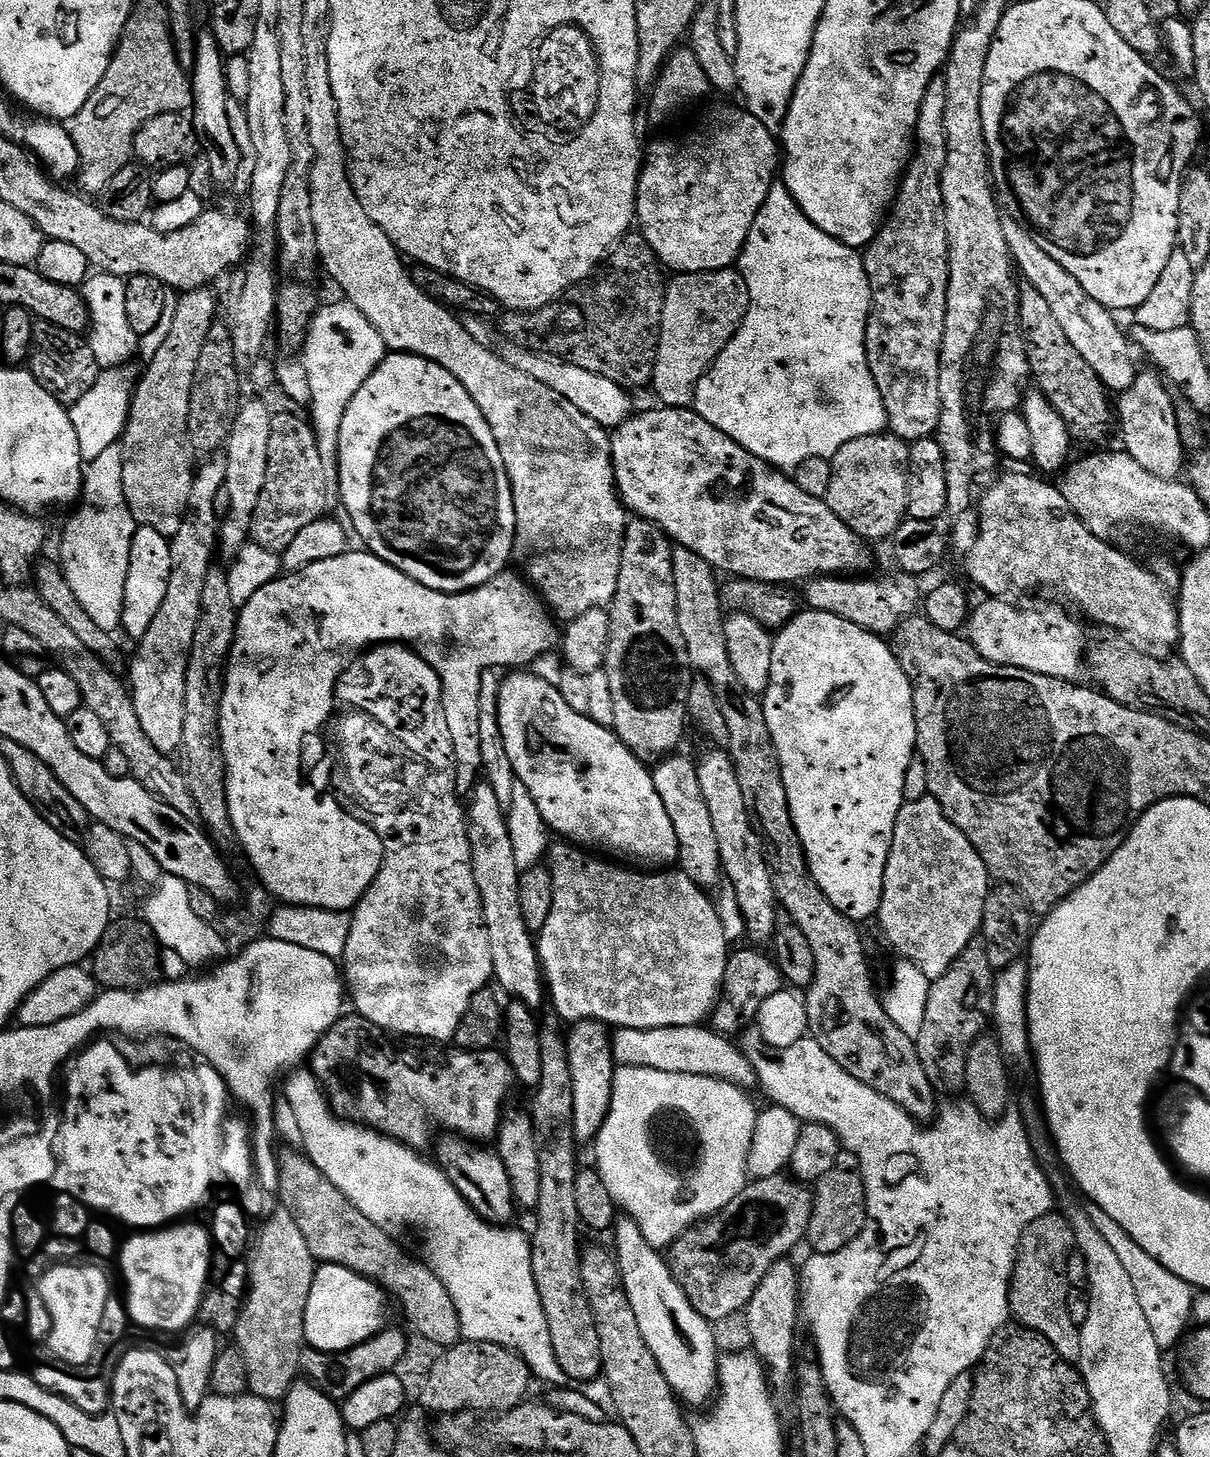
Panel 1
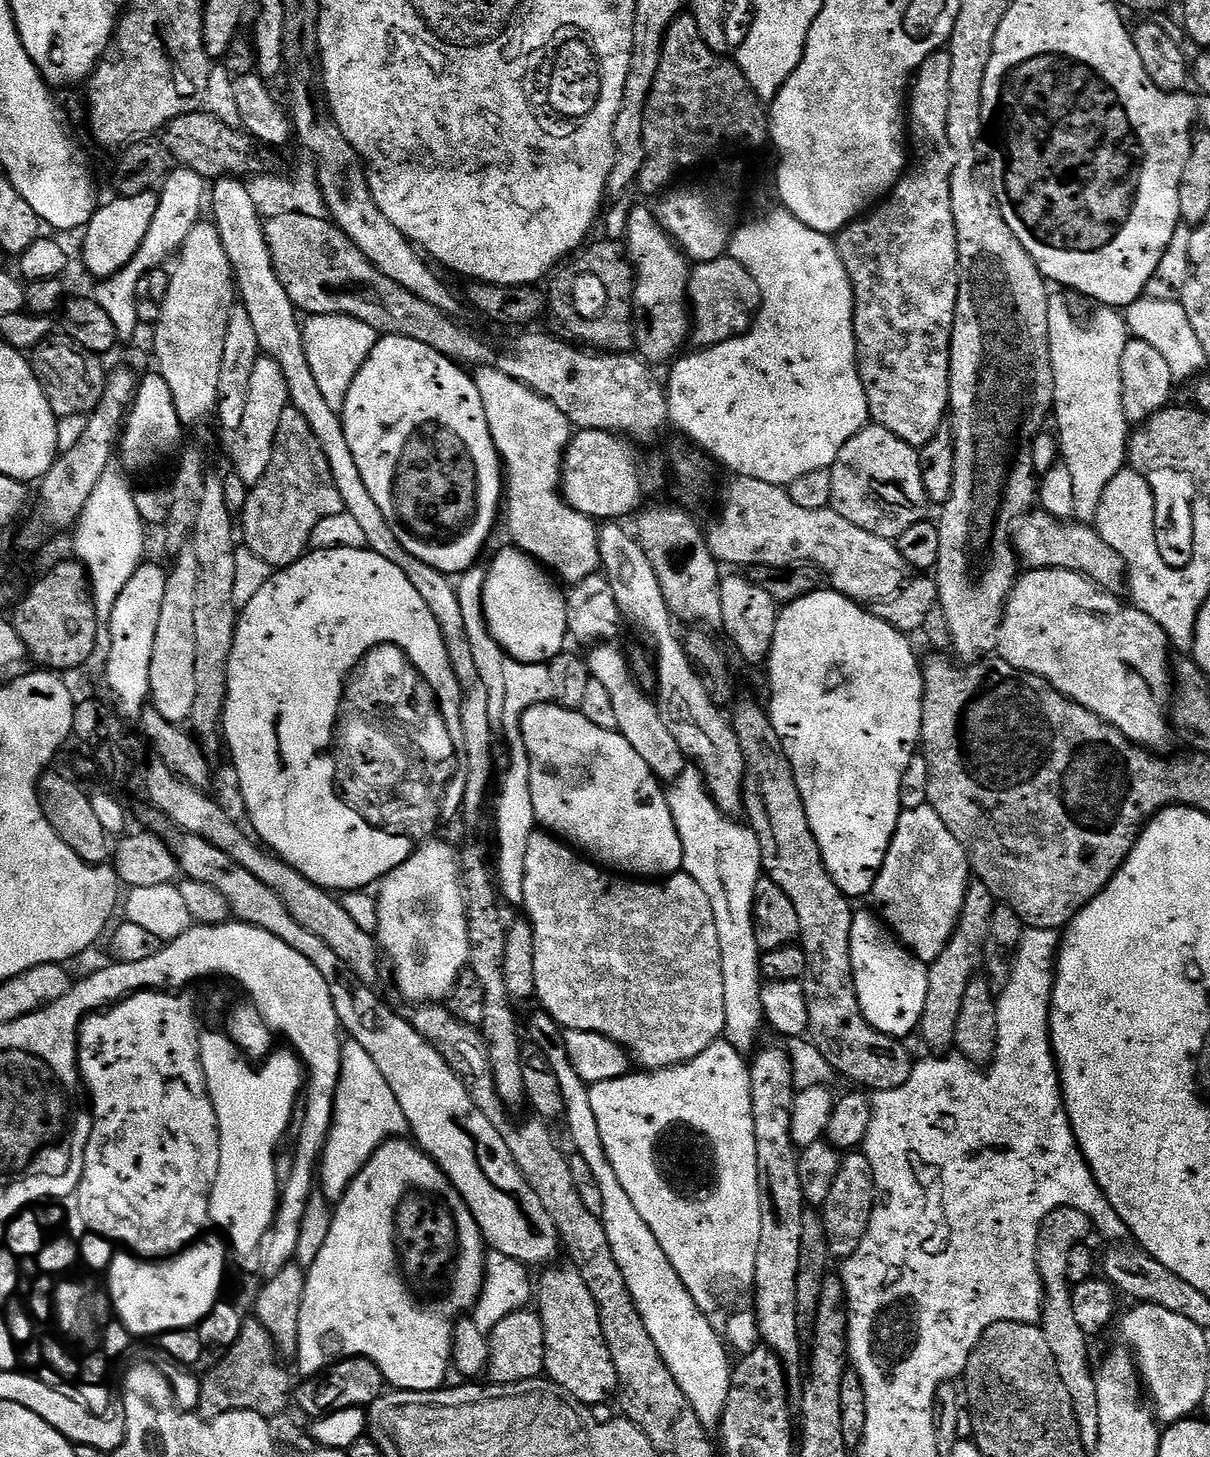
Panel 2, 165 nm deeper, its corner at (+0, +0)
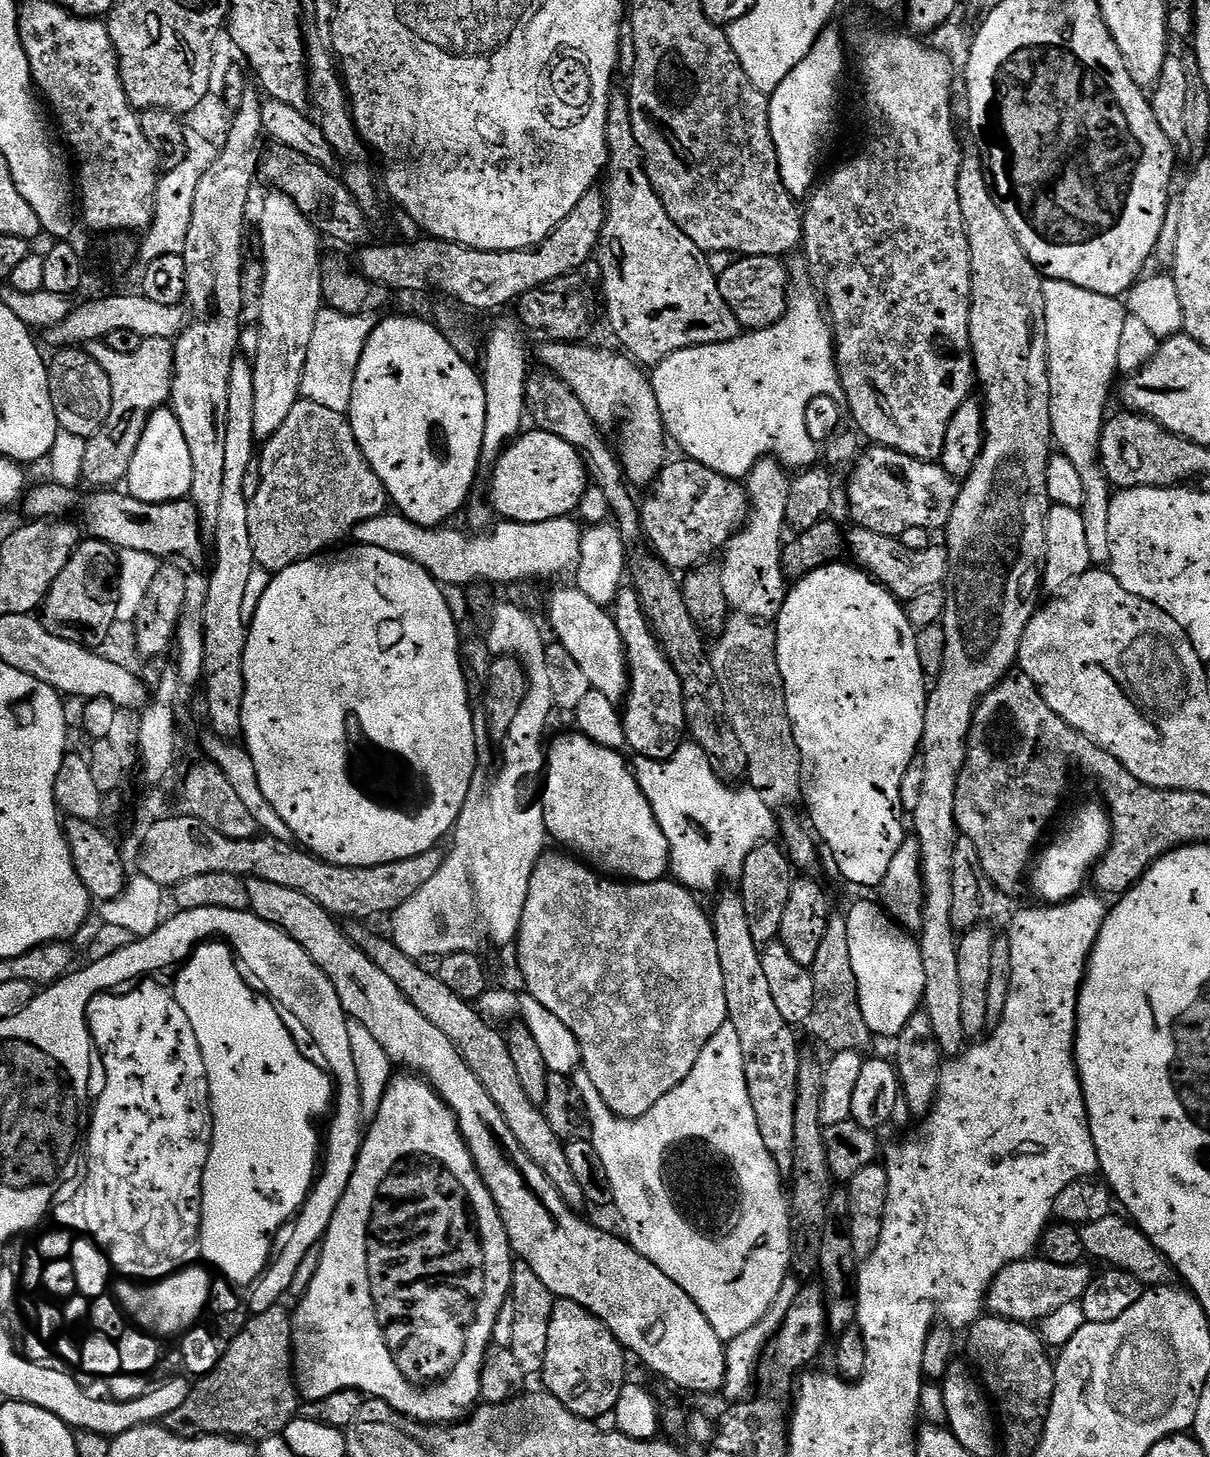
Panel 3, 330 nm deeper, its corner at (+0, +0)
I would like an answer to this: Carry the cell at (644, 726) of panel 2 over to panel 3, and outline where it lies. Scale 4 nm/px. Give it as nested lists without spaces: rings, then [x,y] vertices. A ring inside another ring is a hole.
[[[575,586],[560,588],[548,600],[548,620],[556,631],[555,639],[582,666],[586,678],[590,678],[593,692],[606,694],[617,702],[627,697],[629,670],[622,634],[613,620],[613,613],[598,602],[590,602]]]

